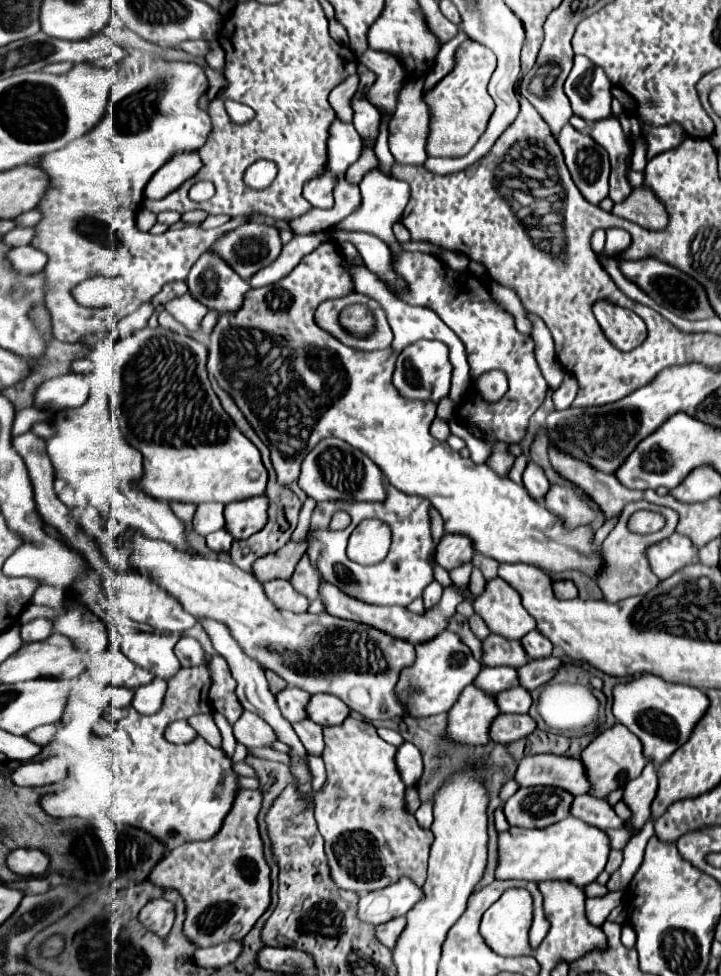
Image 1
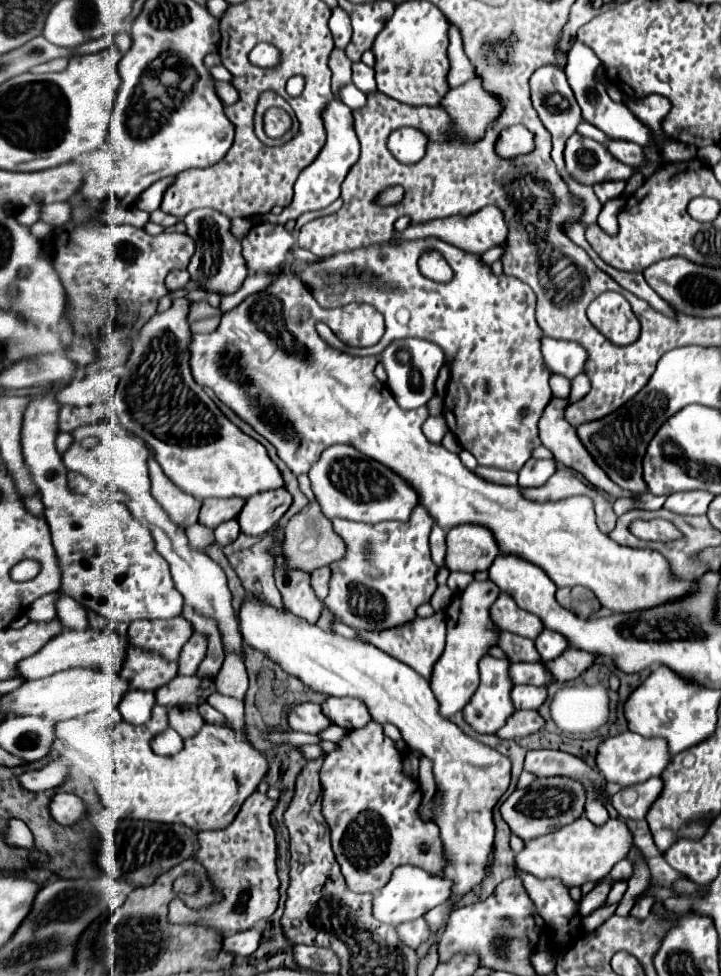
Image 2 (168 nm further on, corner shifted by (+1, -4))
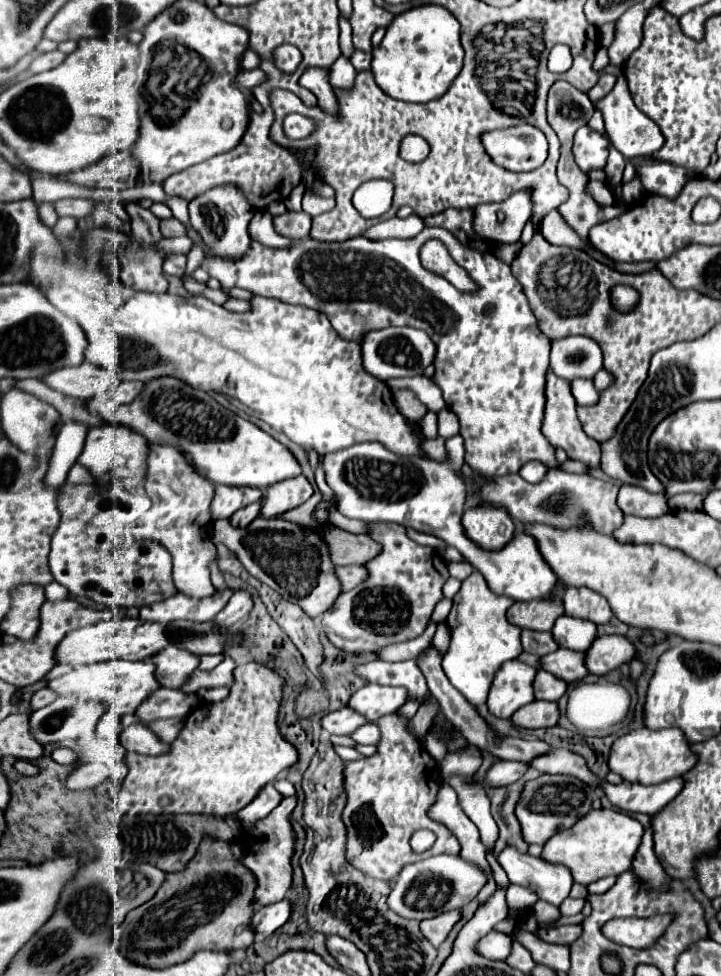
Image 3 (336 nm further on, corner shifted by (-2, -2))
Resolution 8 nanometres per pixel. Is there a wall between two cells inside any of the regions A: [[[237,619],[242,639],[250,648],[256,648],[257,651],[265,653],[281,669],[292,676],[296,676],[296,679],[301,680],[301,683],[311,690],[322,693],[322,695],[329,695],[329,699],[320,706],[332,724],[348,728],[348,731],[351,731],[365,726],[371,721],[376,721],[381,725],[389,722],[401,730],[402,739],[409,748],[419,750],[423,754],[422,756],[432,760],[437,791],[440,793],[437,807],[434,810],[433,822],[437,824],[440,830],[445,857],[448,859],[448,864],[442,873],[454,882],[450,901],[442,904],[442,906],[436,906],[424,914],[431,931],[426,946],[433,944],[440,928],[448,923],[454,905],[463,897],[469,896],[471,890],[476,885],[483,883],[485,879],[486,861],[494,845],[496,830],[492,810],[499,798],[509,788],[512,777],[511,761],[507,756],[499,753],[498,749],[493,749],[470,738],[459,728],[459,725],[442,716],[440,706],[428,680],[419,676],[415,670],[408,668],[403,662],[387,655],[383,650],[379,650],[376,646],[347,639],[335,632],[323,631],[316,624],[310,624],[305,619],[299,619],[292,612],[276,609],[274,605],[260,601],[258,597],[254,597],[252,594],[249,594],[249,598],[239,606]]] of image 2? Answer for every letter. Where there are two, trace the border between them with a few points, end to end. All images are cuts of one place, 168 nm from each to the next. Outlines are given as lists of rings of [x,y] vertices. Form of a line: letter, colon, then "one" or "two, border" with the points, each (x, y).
A: two, border (329, 697), (331, 695), (357, 697), (367, 708), (372, 720)

